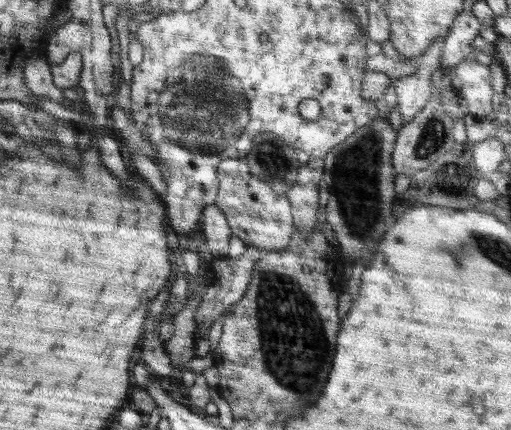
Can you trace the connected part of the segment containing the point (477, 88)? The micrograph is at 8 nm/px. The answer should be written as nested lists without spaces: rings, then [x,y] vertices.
[[[472,56],[454,66],[452,89],[461,93],[467,101],[469,114],[479,119],[493,116],[491,80],[489,66],[479,63]]]

